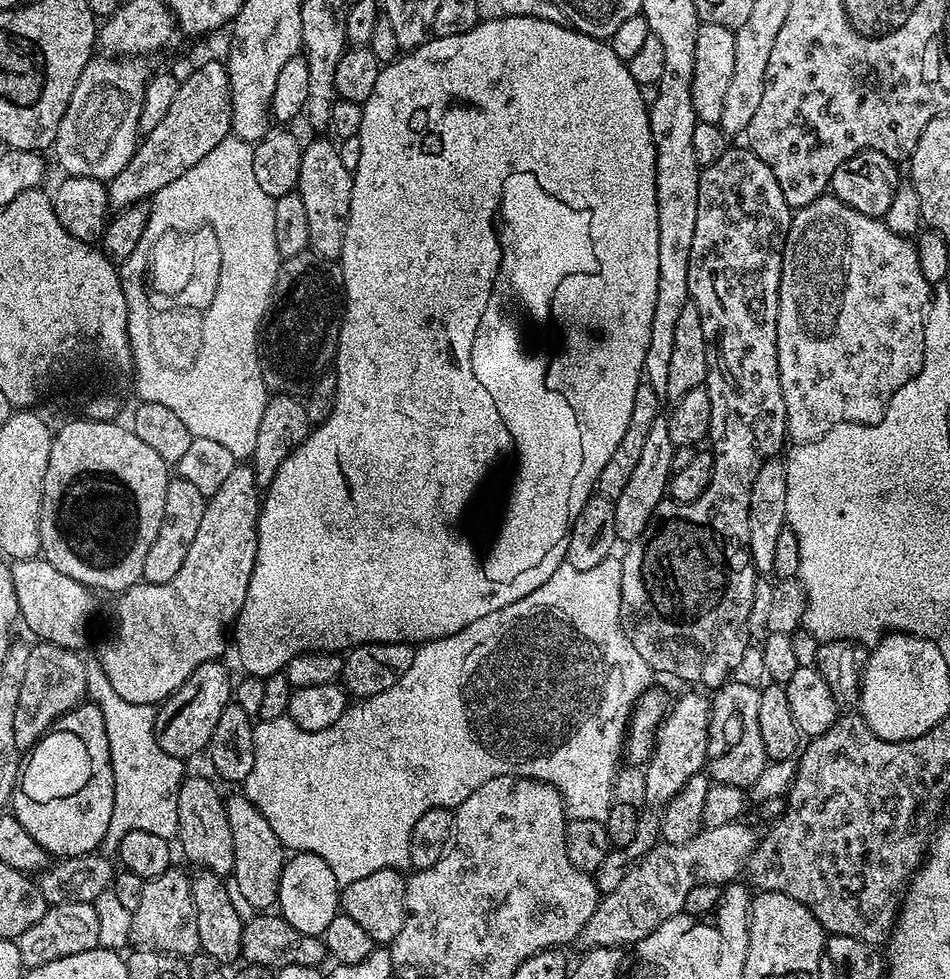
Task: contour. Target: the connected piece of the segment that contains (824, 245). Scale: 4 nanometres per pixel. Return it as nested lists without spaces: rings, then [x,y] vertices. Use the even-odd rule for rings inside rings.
[[[825,194],[806,206],[795,209],[786,234],[784,253],[782,254],[782,278],[780,279],[780,301],[776,319],[776,345],[778,346],[778,370],[782,382],[782,398],[786,398],[787,439],[796,444],[805,444],[816,440],[829,432],[834,426],[845,422],[850,424],[876,424],[884,417],[890,398],[910,378],[922,370],[924,361],[924,318],[932,302],[933,285],[922,274],[918,266],[916,245],[907,235],[895,232],[883,219],[867,216],[854,210],[836,196]]]

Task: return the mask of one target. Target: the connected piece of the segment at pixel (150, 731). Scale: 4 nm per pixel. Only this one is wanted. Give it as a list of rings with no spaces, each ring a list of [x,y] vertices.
[[[89,659],[85,670],[88,688],[86,696],[98,706],[98,710],[102,710],[102,722],[106,722],[106,742],[110,742],[110,766],[114,770],[114,814],[104,835],[103,851],[115,853],[122,838],[126,838],[126,834],[132,830],[146,830],[149,834],[158,834],[158,838],[171,841],[178,833],[178,790],[186,775],[185,761],[179,756],[166,754],[166,750],[158,746],[156,708],[153,705],[126,702],[126,698],[122,698],[114,691],[114,686],[110,686],[110,678],[106,678],[99,659]]]

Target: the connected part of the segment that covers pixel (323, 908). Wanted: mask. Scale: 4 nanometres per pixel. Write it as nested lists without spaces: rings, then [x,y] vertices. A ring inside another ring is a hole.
[[[309,852],[289,855],[280,879],[279,915],[304,936],[323,937],[326,926],[330,926],[340,912],[341,891],[342,886],[334,878],[334,870],[326,866],[321,856]]]

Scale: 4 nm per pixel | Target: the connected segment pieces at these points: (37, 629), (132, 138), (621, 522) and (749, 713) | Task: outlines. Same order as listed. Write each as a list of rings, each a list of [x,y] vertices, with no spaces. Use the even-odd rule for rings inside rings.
[[[40,556],[13,560],[10,567],[22,624],[41,641],[75,650],[82,649],[88,640],[88,615],[92,612],[93,593],[87,586],[74,582],[74,578],[66,578],[62,570],[54,570],[54,566],[50,566],[50,562]]]
[[[107,54],[89,60],[78,78],[78,86],[74,86],[74,94],[70,94],[62,122],[58,122],[54,153],[56,152],[56,160],[60,163],[61,173],[107,182],[114,178],[114,174],[118,174],[118,170],[122,170],[122,166],[126,166],[126,162],[130,162],[142,132],[142,98],[150,75],[150,69],[144,62],[140,58],[113,58]]]
[[[662,414],[654,418],[654,426],[650,434],[646,434],[646,442],[642,445],[642,455],[638,457],[638,466],[634,466],[634,474],[630,477],[630,482],[626,482],[626,490],[622,490],[622,494],[618,494],[615,501],[614,530],[617,541],[637,540],[642,530],[646,530],[654,510],[660,505],[660,501],[665,499],[668,491],[668,481],[672,479],[674,471],[672,459],[675,449],[674,442],[670,442],[667,415]]]
[[[732,678],[721,684],[710,700],[712,717],[708,727],[706,772],[715,783],[733,784],[747,789],[758,778],[758,774],[762,774],[769,759],[762,746],[762,733],[758,730],[760,688],[736,679]]]

